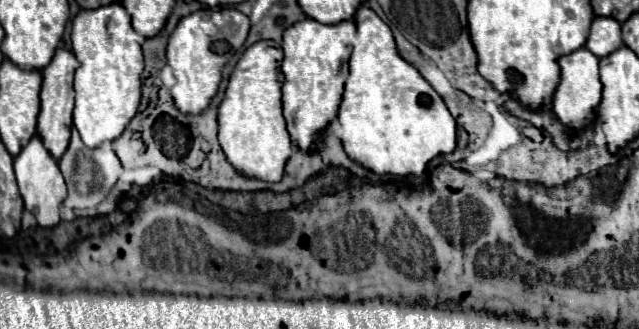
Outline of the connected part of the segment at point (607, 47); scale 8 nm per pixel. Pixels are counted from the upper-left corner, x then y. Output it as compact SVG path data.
M595 17L585 47L587 47L593 55L597 55L599 59L601 59L601 57L607 57L607 55L613 53L615 49L623 47L619 23L613 21L611 17Z

